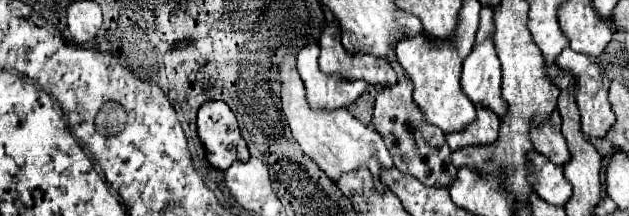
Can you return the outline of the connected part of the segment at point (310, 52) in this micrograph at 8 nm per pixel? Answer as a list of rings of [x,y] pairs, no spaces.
[[[307,44],[297,54],[297,68],[307,88],[307,100],[311,108],[337,110],[347,108],[367,88],[361,80],[339,80],[339,76],[325,76],[317,64],[319,46]]]

